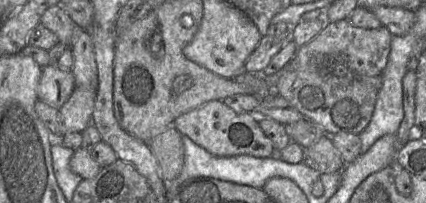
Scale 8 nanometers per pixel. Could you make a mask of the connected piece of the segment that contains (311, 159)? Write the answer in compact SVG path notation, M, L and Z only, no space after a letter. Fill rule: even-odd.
M324 135L313 145L304 148L303 152L303 163L321 173L341 171L346 165L329 135Z

